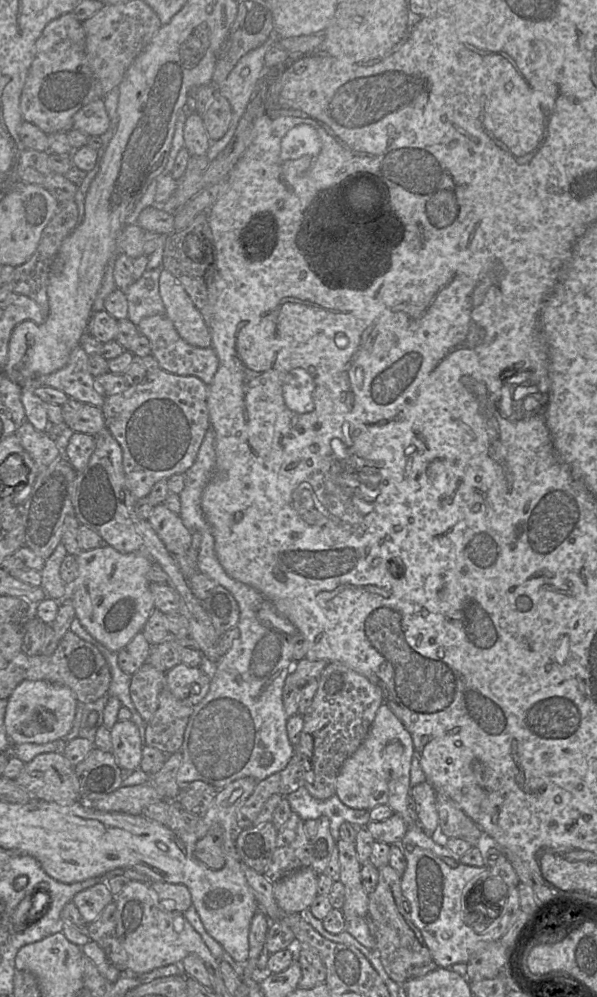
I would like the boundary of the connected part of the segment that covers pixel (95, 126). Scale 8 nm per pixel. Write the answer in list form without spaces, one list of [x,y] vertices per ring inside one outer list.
[[[96,99],[82,107],[73,116],[73,128],[89,136],[101,136],[110,127],[110,118],[103,99]]]

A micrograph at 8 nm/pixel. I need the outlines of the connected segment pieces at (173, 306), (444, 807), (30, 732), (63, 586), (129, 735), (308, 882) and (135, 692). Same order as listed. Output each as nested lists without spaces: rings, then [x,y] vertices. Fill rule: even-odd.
[[[162,270],[158,288],[165,307],[164,314],[173,322],[180,337],[199,348],[211,347],[211,334],[201,313],[170,272]]]
[[[436,793],[439,829],[445,837],[464,839],[476,847],[484,832],[452,800]]]
[[[47,681],[21,682],[7,698],[4,726],[13,745],[23,743],[46,744],[64,738],[75,719],[78,701],[65,686]]]
[[[60,543],[51,556],[45,560],[45,565],[41,570],[40,587],[45,591],[47,598],[62,601],[69,597],[69,585],[60,576],[60,566],[67,555],[64,545]]]
[[[130,720],[117,721],[110,729],[117,765],[126,773],[139,769],[144,746],[139,728]]]
[[[308,867],[276,881],[273,895],[279,908],[296,913],[308,910],[318,895],[318,875]]]
[[[148,661],[131,676],[130,697],[145,723],[154,716],[158,708],[158,696],[164,687],[165,673]]]

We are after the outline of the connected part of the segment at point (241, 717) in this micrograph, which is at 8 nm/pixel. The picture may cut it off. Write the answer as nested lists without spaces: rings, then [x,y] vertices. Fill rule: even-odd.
[[[210,427],[194,464],[183,474],[185,486],[178,494],[181,503],[181,512],[178,515],[191,532],[197,531],[202,535],[196,570],[226,588],[237,601],[240,610],[237,628],[240,635],[218,661],[207,695],[192,707],[180,750],[182,761],[177,774],[177,782],[181,787],[181,784],[202,781],[220,789],[244,777],[253,778],[255,781],[264,780],[287,766],[294,754],[294,746],[287,736],[288,716],[284,710],[282,693],[286,678],[297,661],[293,661],[291,655],[289,634],[292,625],[289,621],[259,591],[229,576],[216,556],[214,536],[201,507],[202,494],[214,467],[214,457],[215,438]]]

